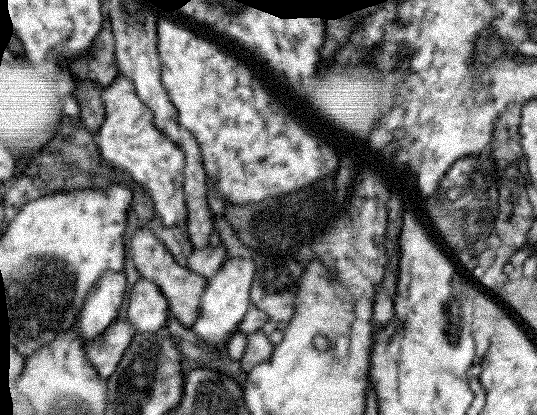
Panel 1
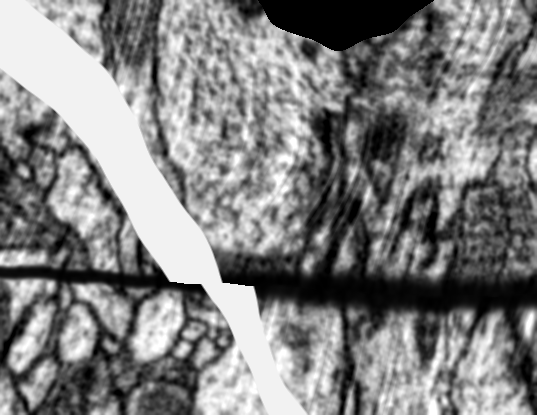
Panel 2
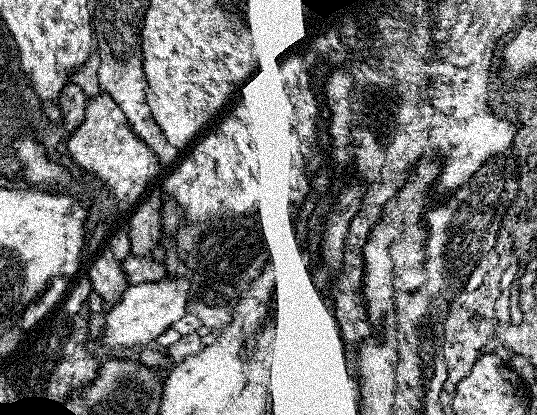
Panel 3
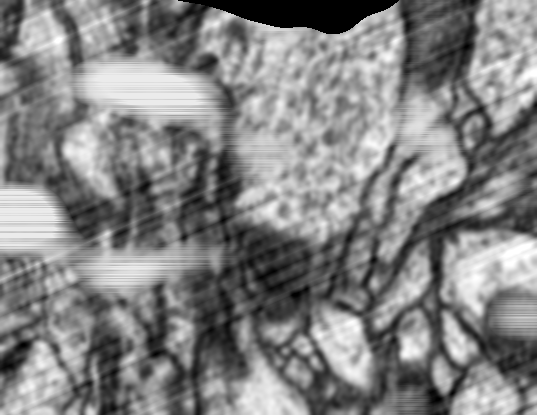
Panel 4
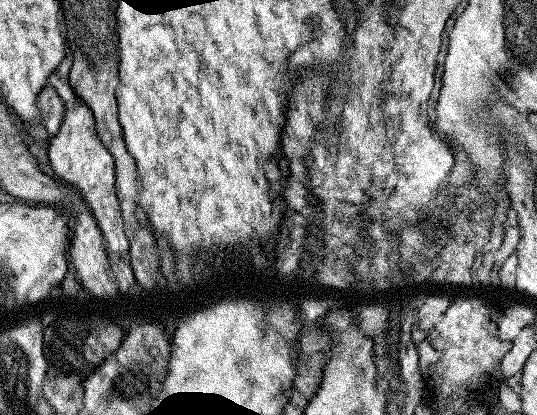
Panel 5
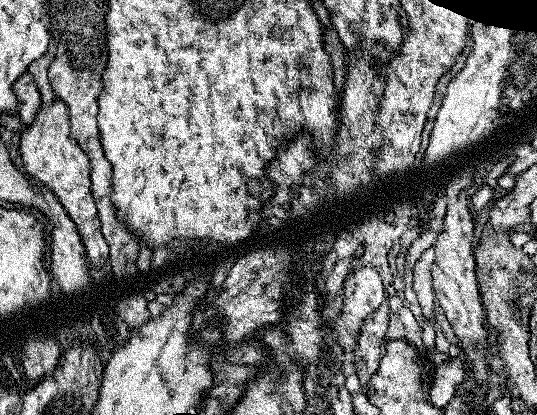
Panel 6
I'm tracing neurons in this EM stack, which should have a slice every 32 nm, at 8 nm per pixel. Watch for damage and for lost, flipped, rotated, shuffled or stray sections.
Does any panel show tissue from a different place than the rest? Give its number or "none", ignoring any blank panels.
none

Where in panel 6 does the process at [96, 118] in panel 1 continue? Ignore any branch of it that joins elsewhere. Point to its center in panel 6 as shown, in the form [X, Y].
[28, 96]

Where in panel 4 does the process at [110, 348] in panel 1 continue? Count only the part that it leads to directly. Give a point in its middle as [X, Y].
[443, 375]

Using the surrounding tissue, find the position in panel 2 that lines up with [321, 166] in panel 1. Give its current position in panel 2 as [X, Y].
[288, 239]

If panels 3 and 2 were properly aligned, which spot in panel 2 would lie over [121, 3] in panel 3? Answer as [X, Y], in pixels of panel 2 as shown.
[135, 11]

